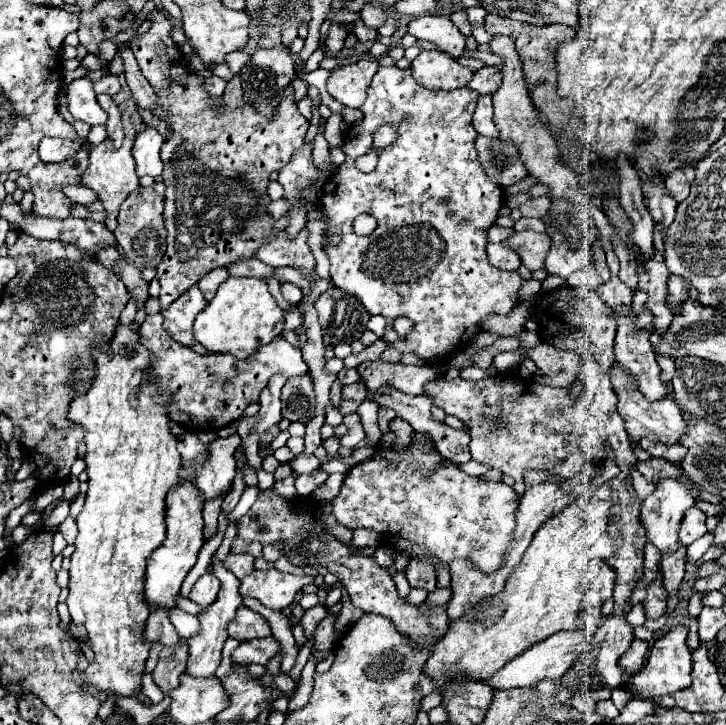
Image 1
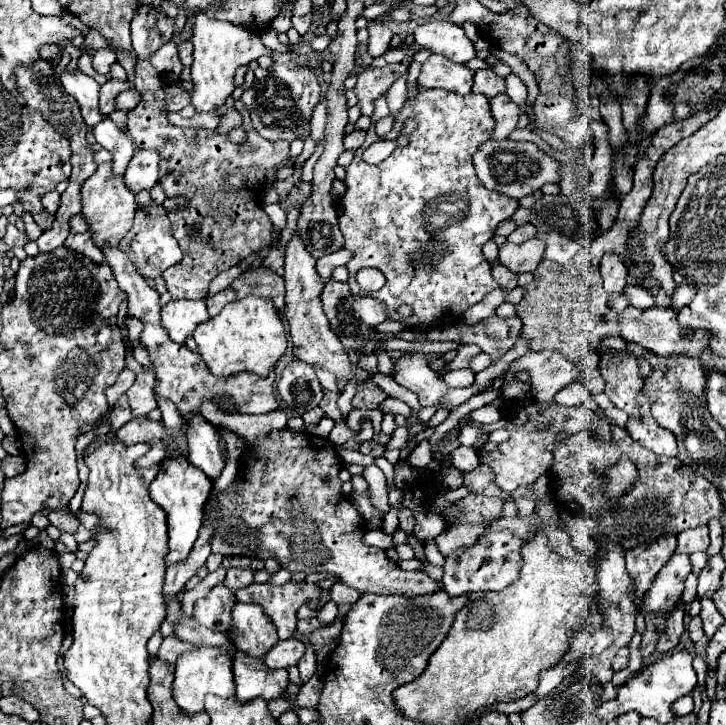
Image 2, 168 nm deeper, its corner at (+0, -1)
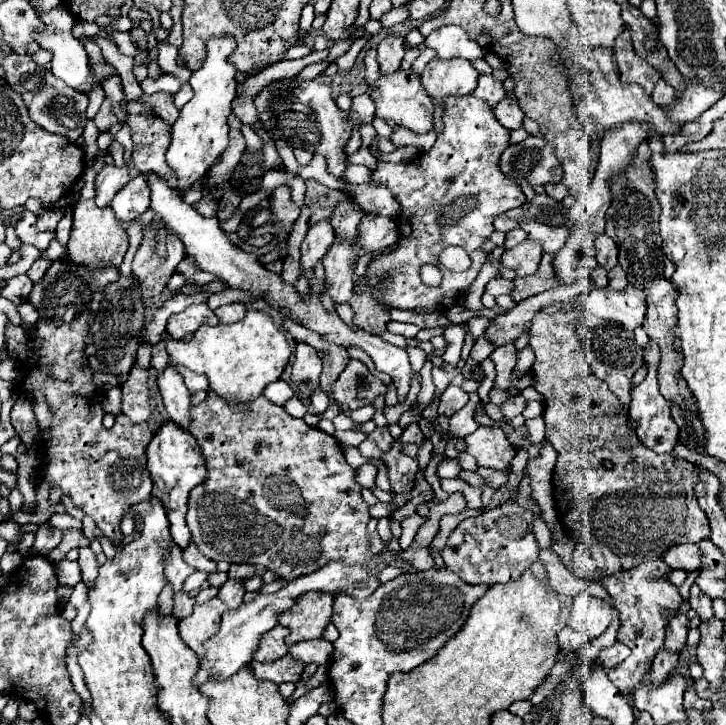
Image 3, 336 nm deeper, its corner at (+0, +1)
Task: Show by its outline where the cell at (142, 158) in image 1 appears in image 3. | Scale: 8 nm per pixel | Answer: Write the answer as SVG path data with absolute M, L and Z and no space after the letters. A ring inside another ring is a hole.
M146 173L130 179L130 183L114 197L112 209L118 221L134 221L150 207L150 189L146 183Z

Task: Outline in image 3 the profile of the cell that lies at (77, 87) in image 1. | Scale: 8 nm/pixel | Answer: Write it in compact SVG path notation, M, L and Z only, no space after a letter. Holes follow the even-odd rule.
M64 5L54 7L54 9L50 9L50 11L36 9L36 13L38 13L40 21L44 23L44 29L36 29L34 41L36 41L42 49L46 49L46 51L52 53L52 73L54 73L54 77L62 79L62 81L64 81L66 85L70 85L72 89L78 89L78 87L86 81L86 77L88 77L88 73L90 73L90 67L88 67L88 55L86 55L86 51L84 51L80 39L72 35L72 29L74 29L74 23L76 23L74 15L72 15L70 11L66 11Z

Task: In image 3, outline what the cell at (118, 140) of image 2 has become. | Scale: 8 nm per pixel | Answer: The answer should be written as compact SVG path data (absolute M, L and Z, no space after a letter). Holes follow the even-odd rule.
M110 165L110 167L104 167L98 177L96 177L96 205L98 207L110 207L112 203L112 197L130 181L130 173L128 173L128 167L122 165L120 169L116 165Z

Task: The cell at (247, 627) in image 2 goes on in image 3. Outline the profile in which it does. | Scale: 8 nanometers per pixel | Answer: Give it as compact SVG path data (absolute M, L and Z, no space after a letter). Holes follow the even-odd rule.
M276 625L272 631L268 631L262 637L262 643L258 645L258 649L254 653L254 661L268 663L268 661L276 661L276 659L284 657L288 653L288 647L284 643L286 637L288 637L288 629L284 625Z

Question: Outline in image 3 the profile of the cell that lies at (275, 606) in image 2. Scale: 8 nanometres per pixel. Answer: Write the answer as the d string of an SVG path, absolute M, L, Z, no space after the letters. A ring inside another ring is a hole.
M306 593L298 599L298 603L284 611L278 619L284 627L290 629L286 637L286 645L296 645L306 639L322 637L322 631L330 623L334 597L328 593Z

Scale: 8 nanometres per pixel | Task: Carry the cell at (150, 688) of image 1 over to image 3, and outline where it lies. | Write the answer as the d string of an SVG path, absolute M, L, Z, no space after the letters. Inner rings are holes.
M166 581L164 589L160 591L160 601L158 601L158 605L160 605L160 613L162 613L162 615L170 615L170 613L172 613L172 603L174 603L172 597L174 597L172 583Z

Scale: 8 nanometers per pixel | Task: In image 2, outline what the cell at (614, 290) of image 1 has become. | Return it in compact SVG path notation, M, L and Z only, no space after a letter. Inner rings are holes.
M606 253L602 259L600 259L600 273L602 273L602 279L604 279L604 289L608 293L622 293L624 287L626 287L626 265L620 261L618 255L612 255L612 253Z

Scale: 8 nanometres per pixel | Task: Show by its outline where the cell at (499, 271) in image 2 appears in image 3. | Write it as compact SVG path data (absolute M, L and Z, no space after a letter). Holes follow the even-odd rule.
M492 279L486 285L486 293L498 297L498 295L510 295L514 289L514 281L506 281L506 279Z

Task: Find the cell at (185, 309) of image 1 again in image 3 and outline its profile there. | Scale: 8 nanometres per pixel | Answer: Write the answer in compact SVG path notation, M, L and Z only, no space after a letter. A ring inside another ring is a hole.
M200 303L184 309L182 313L172 315L166 331L174 339L184 339L188 333L194 333L200 325L216 325L216 323L218 323L218 317L206 307L206 303Z

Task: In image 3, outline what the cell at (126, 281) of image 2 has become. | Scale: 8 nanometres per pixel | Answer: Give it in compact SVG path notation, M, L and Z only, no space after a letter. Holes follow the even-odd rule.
M248 311L242 321L232 325L202 325L192 341L170 339L166 341L166 347L176 365L206 375L210 389L228 403L248 403L260 397L268 383L280 379L292 355L284 333L276 329L270 315L264 311Z

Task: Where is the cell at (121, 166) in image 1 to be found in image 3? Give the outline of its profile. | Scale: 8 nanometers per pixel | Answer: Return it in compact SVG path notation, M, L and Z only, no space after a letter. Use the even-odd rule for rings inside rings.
M94 199L86 203L78 203L74 207L74 227L68 241L68 257L72 265L84 265L84 267L118 267L128 251L128 235L122 229L122 223L116 221L114 211L110 207L100 209Z

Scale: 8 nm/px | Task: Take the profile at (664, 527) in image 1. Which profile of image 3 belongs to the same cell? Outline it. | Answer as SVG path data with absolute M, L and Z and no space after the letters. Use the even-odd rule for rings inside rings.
M656 559L656 561L644 561L636 569L600 579L604 583L606 591L610 593L610 597L614 599L614 607L620 615L618 641L624 643L626 647L630 647L630 655L620 665L616 665L608 671L610 681L620 691L634 689L640 681L644 681L650 661L654 659L654 653L658 653L664 645L668 621L664 619L662 611L678 609L682 605L682 597L678 595L678 589L664 579L666 573L670 573L670 567L664 561Z

